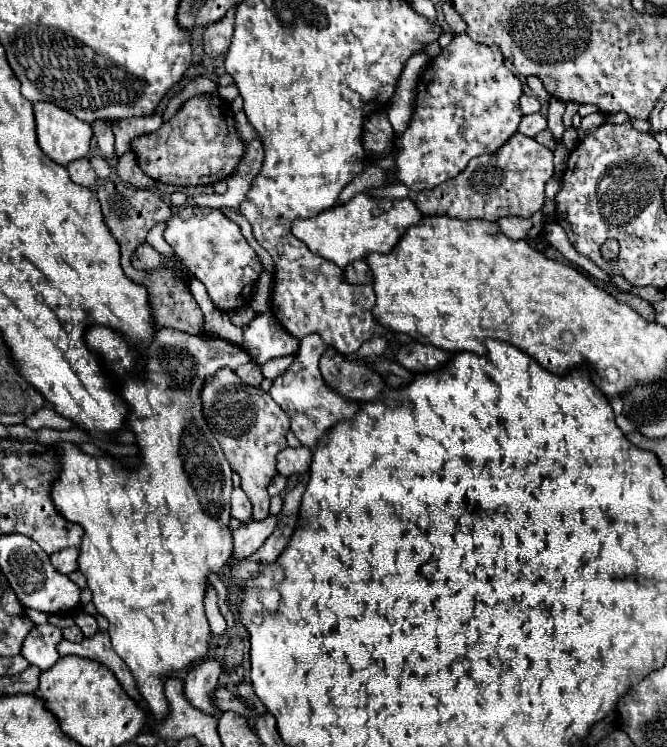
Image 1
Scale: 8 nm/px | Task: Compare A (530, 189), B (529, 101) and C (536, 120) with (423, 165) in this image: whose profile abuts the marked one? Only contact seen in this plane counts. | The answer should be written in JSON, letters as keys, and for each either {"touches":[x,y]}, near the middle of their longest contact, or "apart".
{"A":{"touches":[468,163]},"B":{"touches":[519,105]},"C":{"touches":[519,123]}}

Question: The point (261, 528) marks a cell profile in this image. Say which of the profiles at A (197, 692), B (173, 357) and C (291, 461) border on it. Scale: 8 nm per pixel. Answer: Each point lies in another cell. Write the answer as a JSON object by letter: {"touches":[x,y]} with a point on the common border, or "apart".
{"A":"apart","B":{"touches":[232,542]},"C":"apart"}

